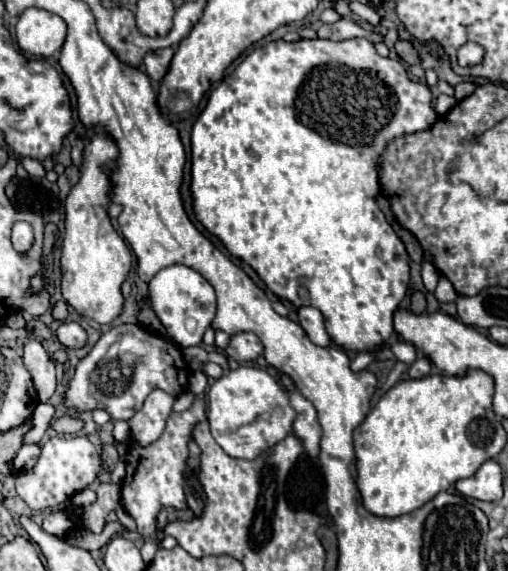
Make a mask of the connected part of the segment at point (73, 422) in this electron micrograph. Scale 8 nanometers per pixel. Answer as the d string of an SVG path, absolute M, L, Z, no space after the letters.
M64 415L58 421L52 423L52 429L58 433L76 433L82 429L82 419L80 417L72 417L72 415Z

